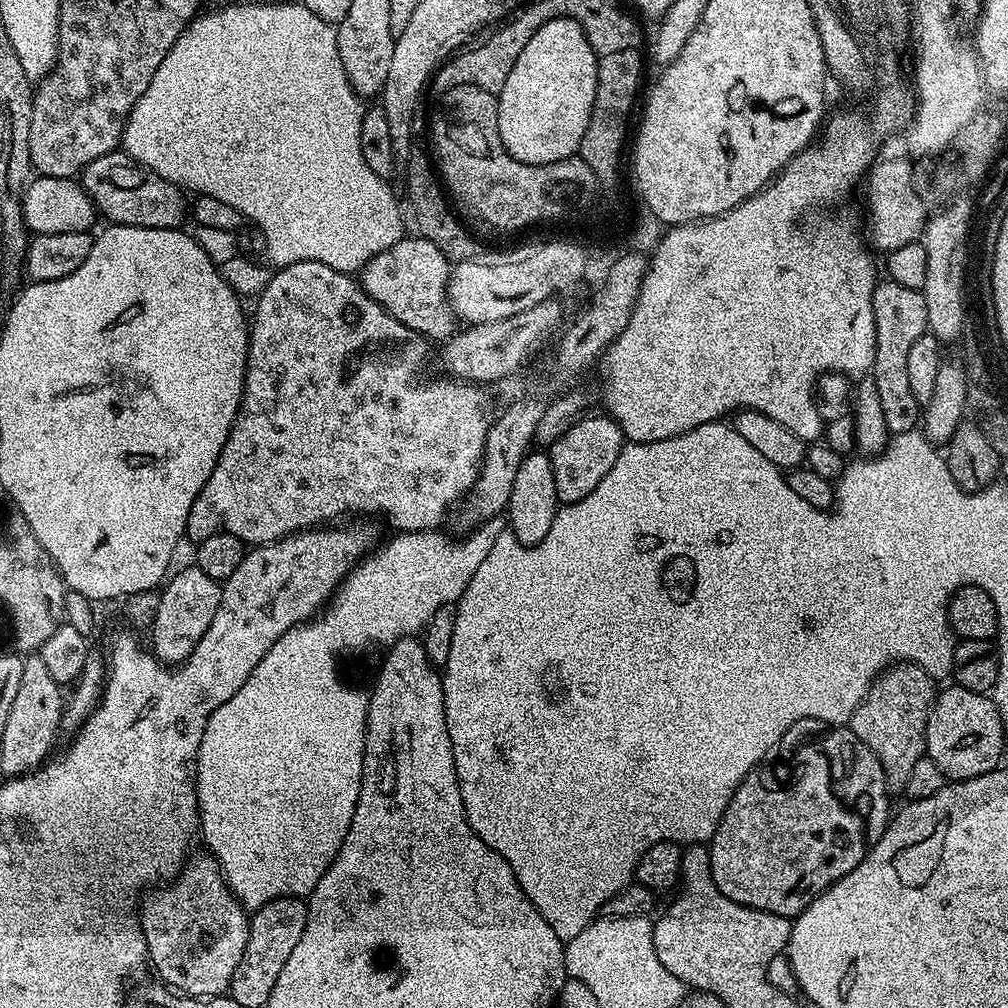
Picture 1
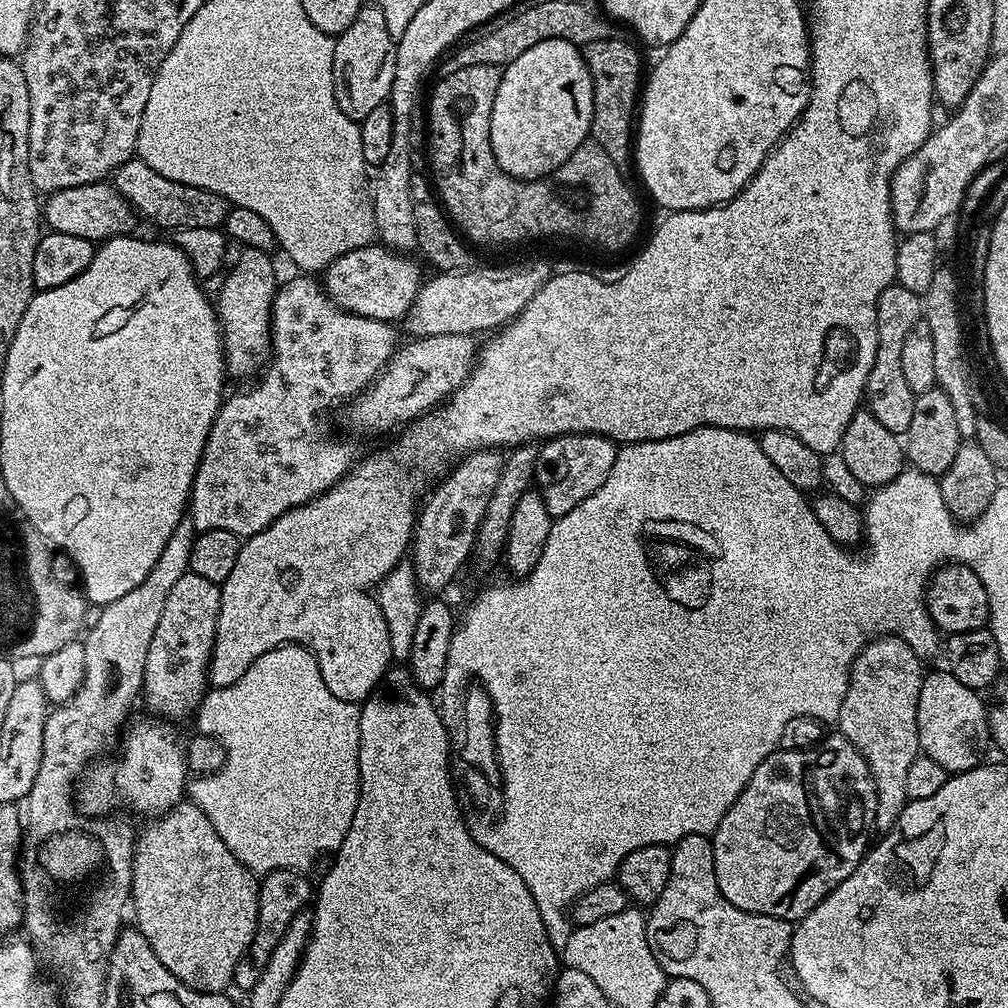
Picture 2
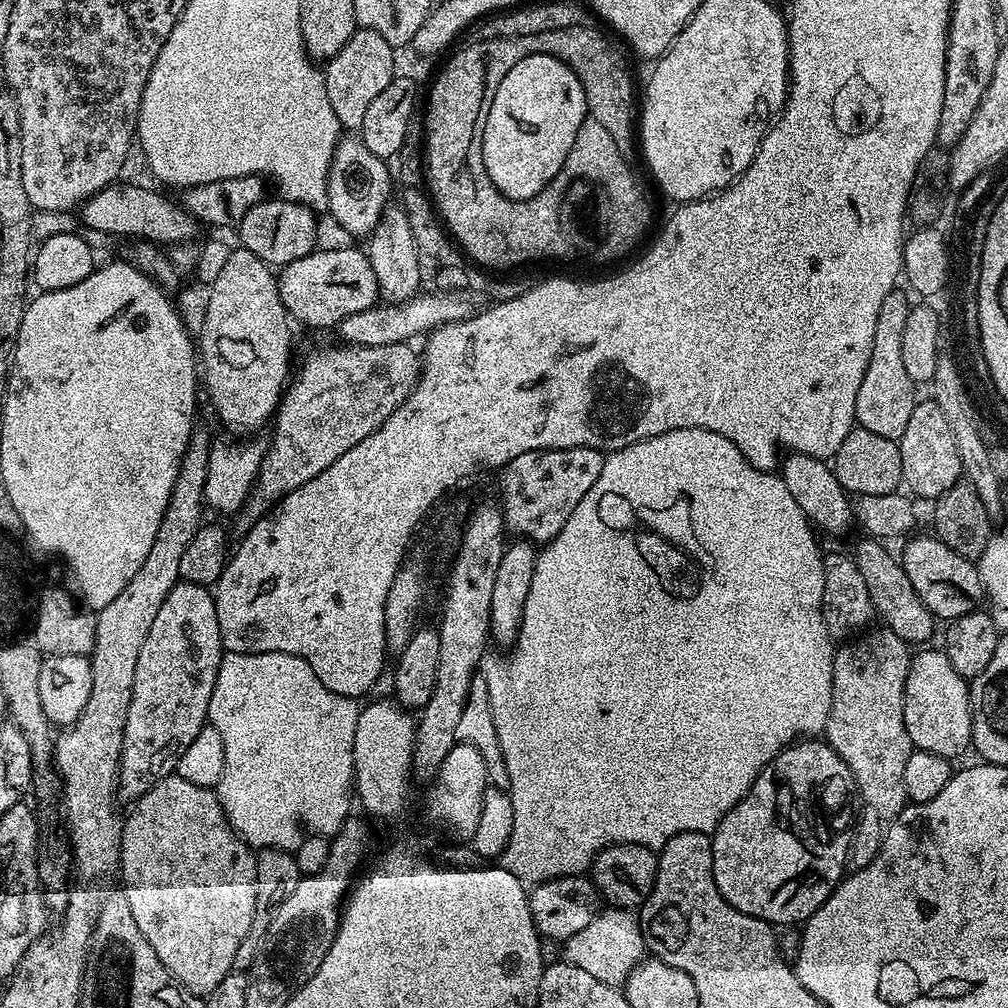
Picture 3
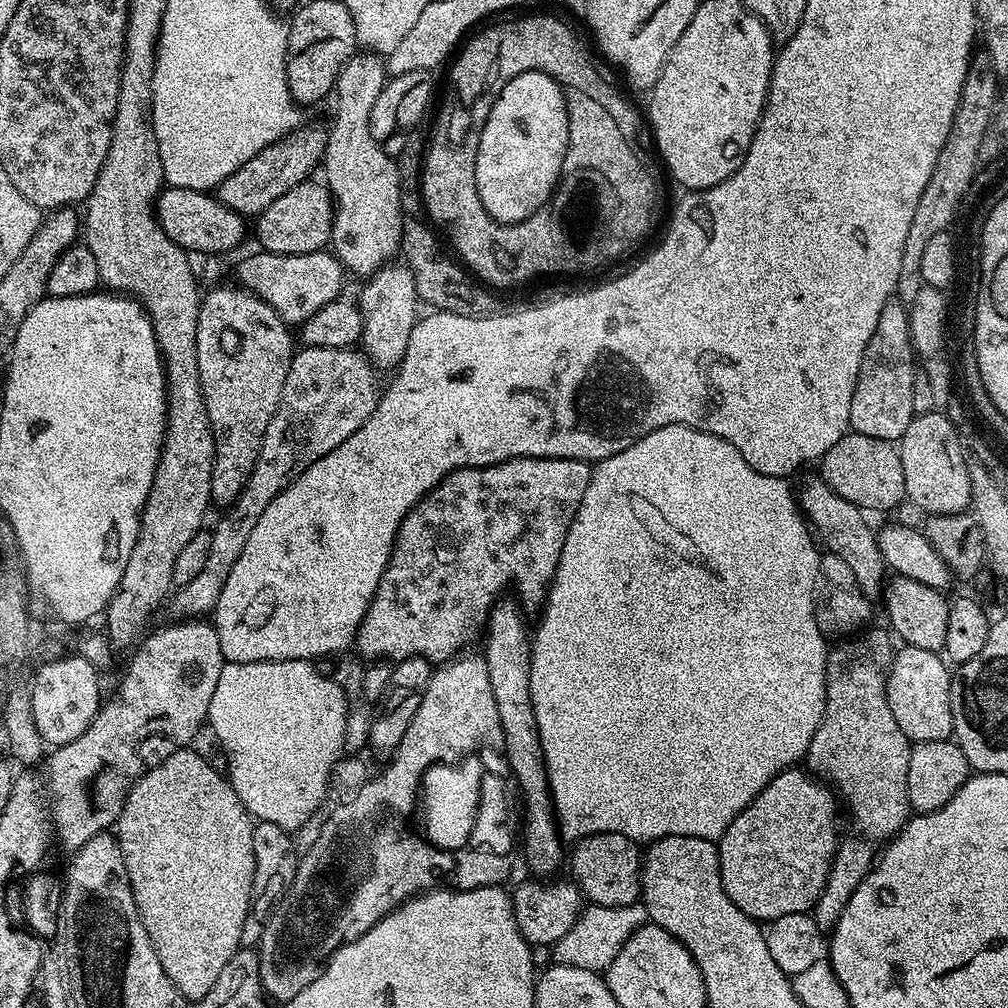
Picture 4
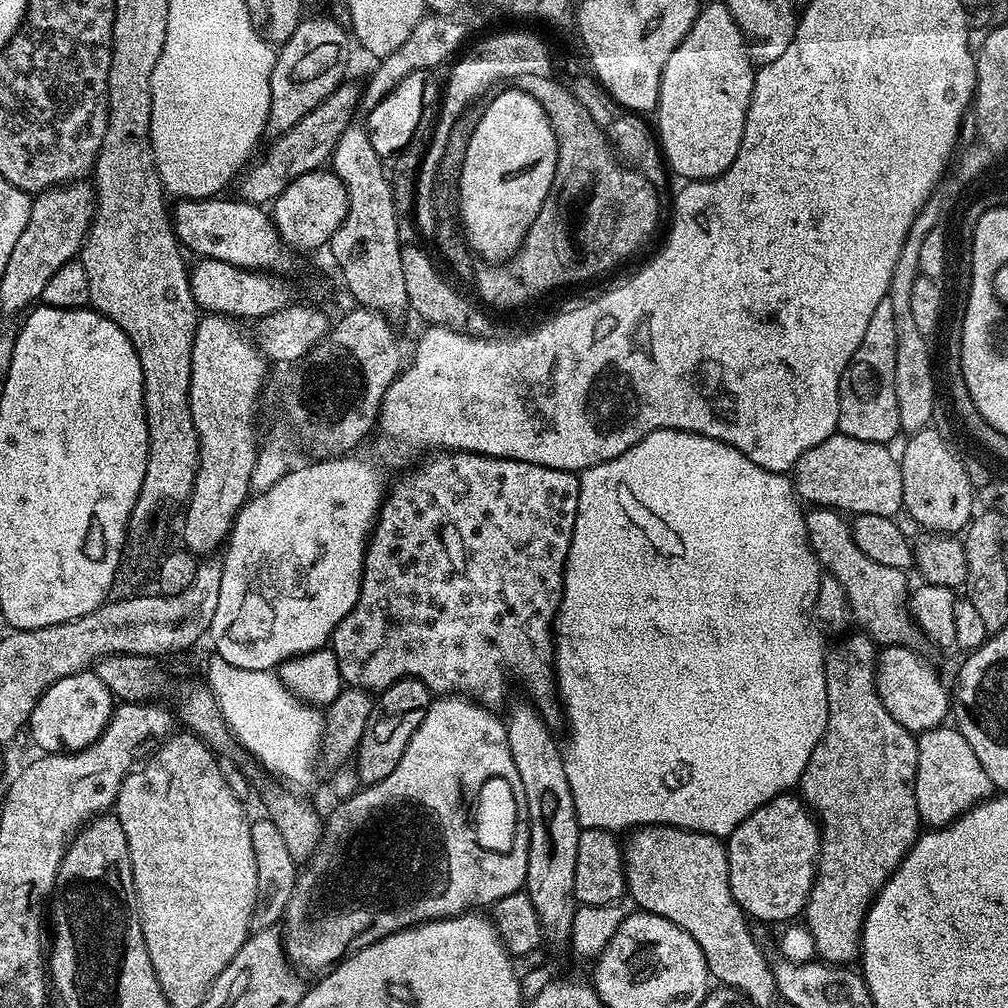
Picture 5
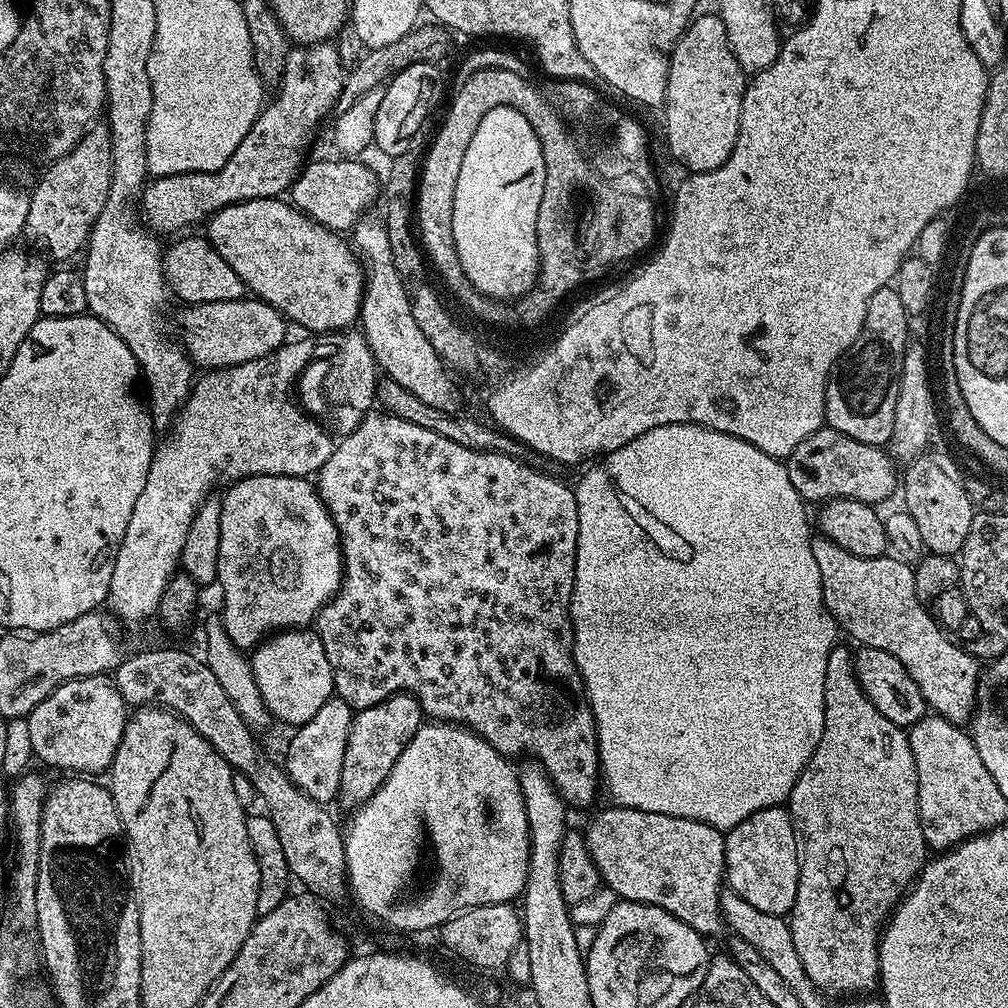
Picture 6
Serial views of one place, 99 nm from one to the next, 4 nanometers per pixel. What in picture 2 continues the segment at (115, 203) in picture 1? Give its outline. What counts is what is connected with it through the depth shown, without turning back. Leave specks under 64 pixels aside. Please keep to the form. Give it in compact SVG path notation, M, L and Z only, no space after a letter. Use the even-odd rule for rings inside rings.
M139 158L126 161L114 173L114 186L128 200L132 211L144 216L152 224L160 228L175 230L190 226L206 226L220 228L228 216L229 203L210 190L202 190L198 186L190 186L182 182L174 182L170 178L162 178L158 170L150 170L146 162Z

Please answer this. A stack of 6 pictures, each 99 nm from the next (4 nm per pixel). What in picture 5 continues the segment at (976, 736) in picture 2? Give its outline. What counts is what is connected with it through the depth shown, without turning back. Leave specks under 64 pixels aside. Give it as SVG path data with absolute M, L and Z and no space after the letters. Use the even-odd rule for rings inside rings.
M888 646L883 649L876 657L876 693L880 695L882 698L882 706L886 706L886 710L890 710L890 718L894 718L894 722L898 722L902 725L903 728L906 729L907 732L911 732L913 734L919 734L922 732L928 732L931 728L939 728L941 725L945 723L944 720L948 716L948 696L950 700L950 692L947 692L944 689L944 684L942 681L936 677L936 672L931 668L930 665L927 664L926 661L923 660L920 656L915 656L917 653L913 651L911 648L901 648L899 646Z

